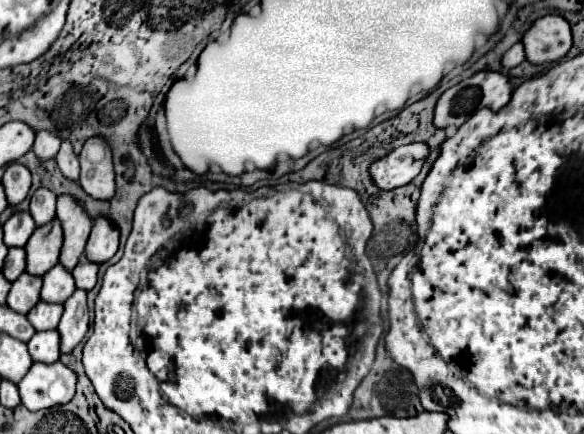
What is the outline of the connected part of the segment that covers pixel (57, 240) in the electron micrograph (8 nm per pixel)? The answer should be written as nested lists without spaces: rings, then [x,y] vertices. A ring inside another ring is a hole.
[[[57,218],[55,222],[39,230],[43,230],[43,238],[35,238],[33,234],[25,246],[27,252],[25,272],[31,276],[43,276],[45,272],[49,272],[59,262],[59,250],[63,244],[63,230]]]

